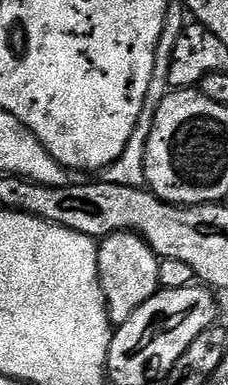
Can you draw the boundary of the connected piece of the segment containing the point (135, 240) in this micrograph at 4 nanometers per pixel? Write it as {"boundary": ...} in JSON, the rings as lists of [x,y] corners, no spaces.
{"boundary":[[[136,232],[112,234],[100,239],[97,248],[99,260],[99,284],[103,288],[105,303],[109,306],[110,321],[120,324],[127,321],[159,289],[159,264],[157,253]]]}

